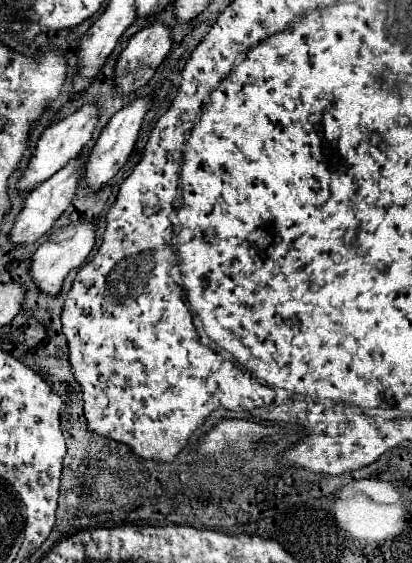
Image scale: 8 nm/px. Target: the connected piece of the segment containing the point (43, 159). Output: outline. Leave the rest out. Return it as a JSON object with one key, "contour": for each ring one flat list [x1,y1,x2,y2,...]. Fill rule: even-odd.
{"contour":[[86,105,86,107,82,107,80,111,76,111,74,115,68,115,66,119,62,119,62,121,58,121,56,125,48,127,48,129,40,135,40,139,38,139,38,143,36,143,36,149,34,149,30,161,28,161,28,167,26,167,24,175,20,177,20,181,18,181,18,185,16,185,16,189,18,189,20,193,30,193,36,185,40,185,42,181,46,181,46,179,52,177,54,173,58,173,58,171,60,171,70,159,74,159,74,157,82,151,82,147,92,139,92,131,94,131,94,127,96,127,96,119,98,119,98,107]]}

